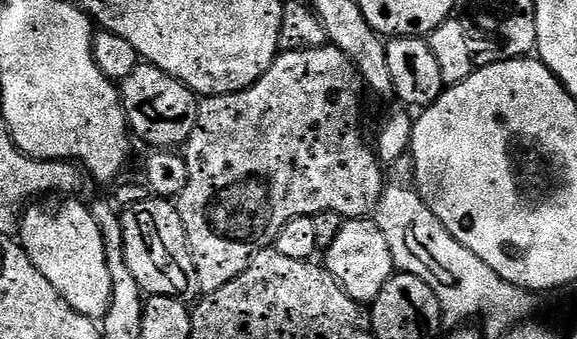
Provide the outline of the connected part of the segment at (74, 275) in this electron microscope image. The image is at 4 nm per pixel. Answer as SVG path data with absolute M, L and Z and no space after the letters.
M69 198L57 212L45 208L26 207L19 221L19 243L31 258L35 270L59 290L59 294L79 314L88 320L105 319L110 306L111 270L107 270L107 254L103 250L103 234L95 222L92 211L79 201Z

